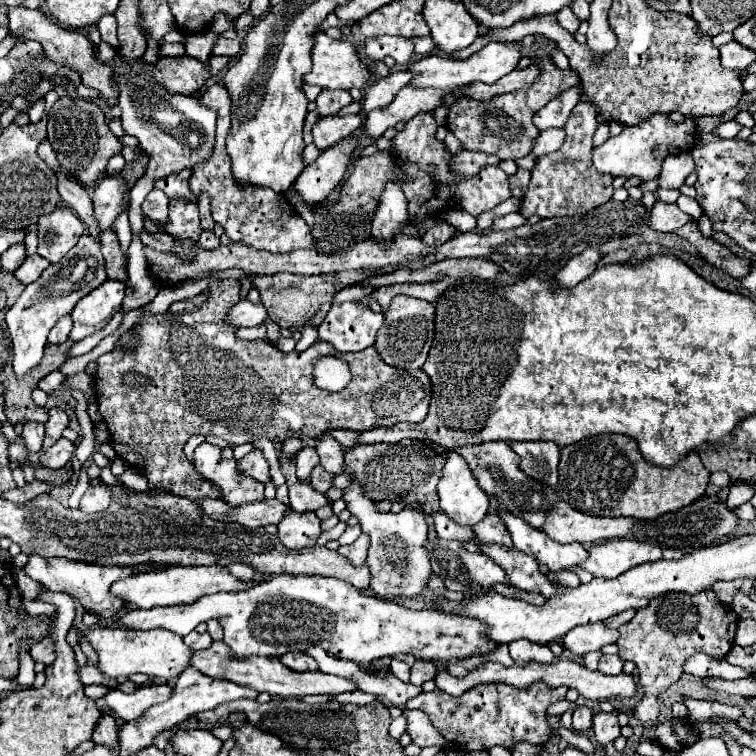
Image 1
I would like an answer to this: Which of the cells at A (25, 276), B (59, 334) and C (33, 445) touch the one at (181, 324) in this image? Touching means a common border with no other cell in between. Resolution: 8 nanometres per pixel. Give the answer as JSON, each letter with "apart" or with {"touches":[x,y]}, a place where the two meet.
{"A":"apart","B":"apart","C":"apart"}

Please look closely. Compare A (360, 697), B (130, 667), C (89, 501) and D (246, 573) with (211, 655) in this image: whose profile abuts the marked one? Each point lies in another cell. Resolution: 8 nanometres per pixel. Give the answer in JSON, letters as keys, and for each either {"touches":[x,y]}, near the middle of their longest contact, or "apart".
{"A":{"touches":[343,691]},"B":{"touches":[191,659]},"C":"apart","D":"apart"}

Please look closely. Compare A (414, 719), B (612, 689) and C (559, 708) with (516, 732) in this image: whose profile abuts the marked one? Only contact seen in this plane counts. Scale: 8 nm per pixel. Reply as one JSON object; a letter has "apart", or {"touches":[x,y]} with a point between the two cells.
{"A":{"touches":[430,723]},"B":{"touches":[501,682]},"C":{"touches":[552,703]}}

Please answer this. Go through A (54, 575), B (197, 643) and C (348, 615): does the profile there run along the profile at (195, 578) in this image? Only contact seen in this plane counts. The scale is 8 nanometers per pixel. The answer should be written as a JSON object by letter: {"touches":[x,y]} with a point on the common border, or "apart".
{"A":{"touches":[128,576]},"B":"apart","C":{"touches":[201,597]}}

